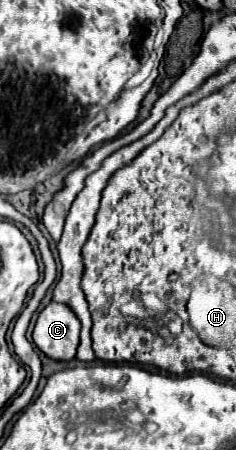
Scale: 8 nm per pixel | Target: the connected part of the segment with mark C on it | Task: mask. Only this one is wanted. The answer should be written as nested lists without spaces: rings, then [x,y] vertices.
[[[51,301],[37,317],[33,329],[35,345],[55,361],[75,359],[81,323],[77,315],[61,303]]]

